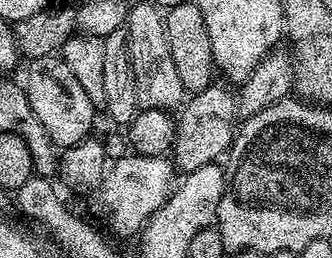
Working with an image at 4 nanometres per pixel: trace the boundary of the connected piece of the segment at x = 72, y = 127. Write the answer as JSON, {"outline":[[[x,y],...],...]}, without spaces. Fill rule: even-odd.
{"outline":[[[56,54],[38,58],[27,66],[28,81],[23,81],[22,87],[28,96],[30,109],[45,127],[49,139],[61,149],[66,149],[88,138],[98,109],[90,102],[86,90],[82,90],[78,78],[74,78],[70,66],[66,66],[66,62]]]}

